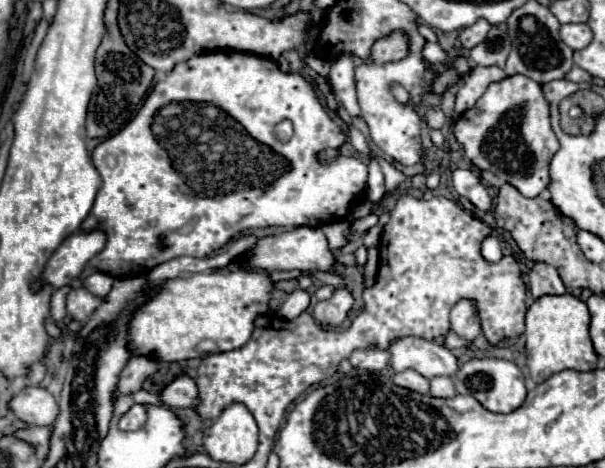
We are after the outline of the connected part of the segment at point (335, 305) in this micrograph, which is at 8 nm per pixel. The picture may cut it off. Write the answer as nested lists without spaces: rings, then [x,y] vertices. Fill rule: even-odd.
[[[332,289],[330,299],[318,301],[314,305],[314,319],[322,325],[336,327],[346,319],[346,315],[352,307],[352,301],[354,301],[354,297],[350,295],[348,289]]]

